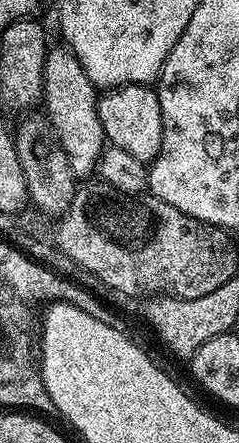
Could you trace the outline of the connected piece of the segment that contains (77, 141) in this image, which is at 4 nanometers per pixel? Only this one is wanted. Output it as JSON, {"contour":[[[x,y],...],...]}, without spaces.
{"contour":[[[57,43],[54,49],[52,46],[46,52],[41,92],[44,112],[53,124],[63,151],[67,151],[67,163],[71,163],[73,176],[78,179],[92,178],[89,176],[98,172],[98,161],[107,148],[103,123],[99,123],[97,110],[99,90],[91,83],[91,79],[87,79],[87,71],[83,71],[79,59],[68,45]]]}

